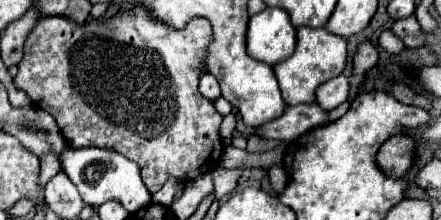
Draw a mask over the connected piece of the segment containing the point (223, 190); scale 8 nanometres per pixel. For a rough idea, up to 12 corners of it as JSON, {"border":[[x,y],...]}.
{"border":[[221,168],[215,174],[215,200],[231,194],[239,170]]}

